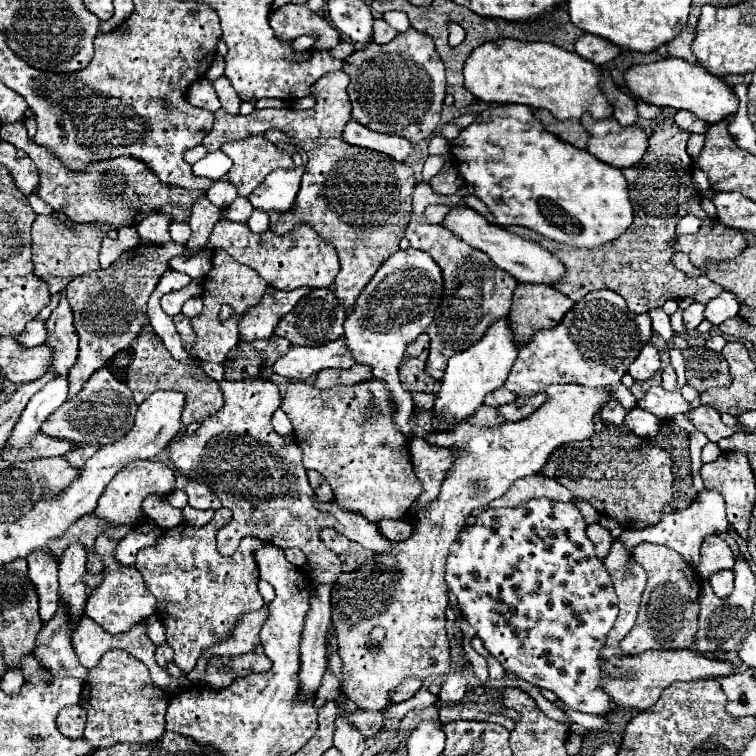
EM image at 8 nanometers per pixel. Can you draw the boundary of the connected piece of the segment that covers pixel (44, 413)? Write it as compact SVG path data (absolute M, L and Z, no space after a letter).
M56 375L26 405L16 429L8 437L10 447L28 447L28 441L40 433L42 421L54 413L68 397L68 375Z

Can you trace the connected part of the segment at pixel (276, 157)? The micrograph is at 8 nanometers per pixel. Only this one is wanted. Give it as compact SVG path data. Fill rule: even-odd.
M262 135L242 141L226 141L222 151L234 161L226 179L238 187L242 197L248 197L272 169L294 167L292 157L284 149L266 141Z

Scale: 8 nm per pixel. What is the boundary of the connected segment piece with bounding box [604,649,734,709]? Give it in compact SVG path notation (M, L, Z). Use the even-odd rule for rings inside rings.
M676 649L676 651L648 651L640 653L640 657L622 657L618 663L618 669L628 673L630 679L624 677L612 677L604 675L604 691L620 705L620 707L636 707L636 709L648 709L652 707L662 689L670 687L674 681L694 681L694 679L710 679L710 677L726 677L732 673L732 665L728 661L720 659L708 659L700 653L694 653L690 649Z

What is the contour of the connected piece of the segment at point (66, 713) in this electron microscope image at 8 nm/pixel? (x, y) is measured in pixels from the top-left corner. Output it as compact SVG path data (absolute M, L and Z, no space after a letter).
M68 705L68 707L62 707L58 717L56 717L56 725L58 729L70 737L70 739L78 739L82 737L84 733L84 723L86 723L86 717L84 717L84 709L80 705Z

